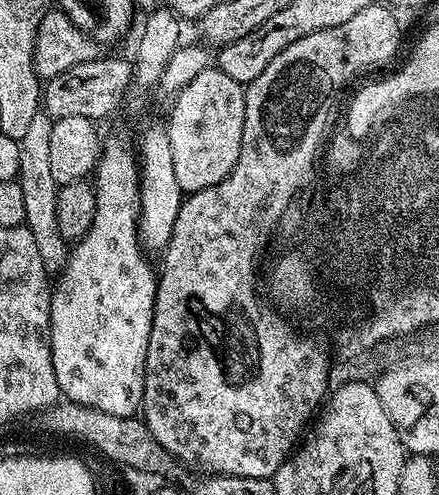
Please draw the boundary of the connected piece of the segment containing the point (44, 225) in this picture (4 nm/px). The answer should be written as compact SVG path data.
M41 110L34 114L30 122L30 130L20 140L20 159L16 179L22 186L22 195L26 201L26 218L24 224L34 234L34 242L38 242L38 250L42 254L42 262L50 274L56 274L64 267L70 251L58 226L58 194L60 185L54 182L50 170L50 130L53 119Z

